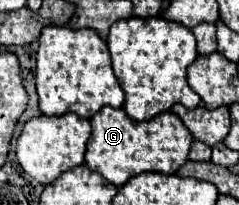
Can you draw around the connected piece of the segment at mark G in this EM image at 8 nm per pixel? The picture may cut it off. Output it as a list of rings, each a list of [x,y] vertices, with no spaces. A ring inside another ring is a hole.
[[[102,107],[92,119],[92,137],[86,149],[86,165],[100,173],[104,179],[122,187],[130,177],[156,171],[172,175],[188,161],[188,149],[194,137],[188,133],[186,125],[172,111],[164,111],[150,121],[134,121],[122,109]]]

